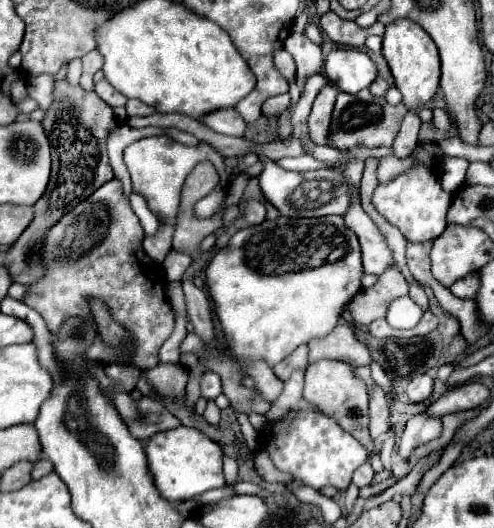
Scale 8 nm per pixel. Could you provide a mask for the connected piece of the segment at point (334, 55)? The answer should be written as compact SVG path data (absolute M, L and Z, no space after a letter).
M355 48L331 50L325 58L323 68L329 82L347 94L359 94L377 78L377 66L365 52Z

